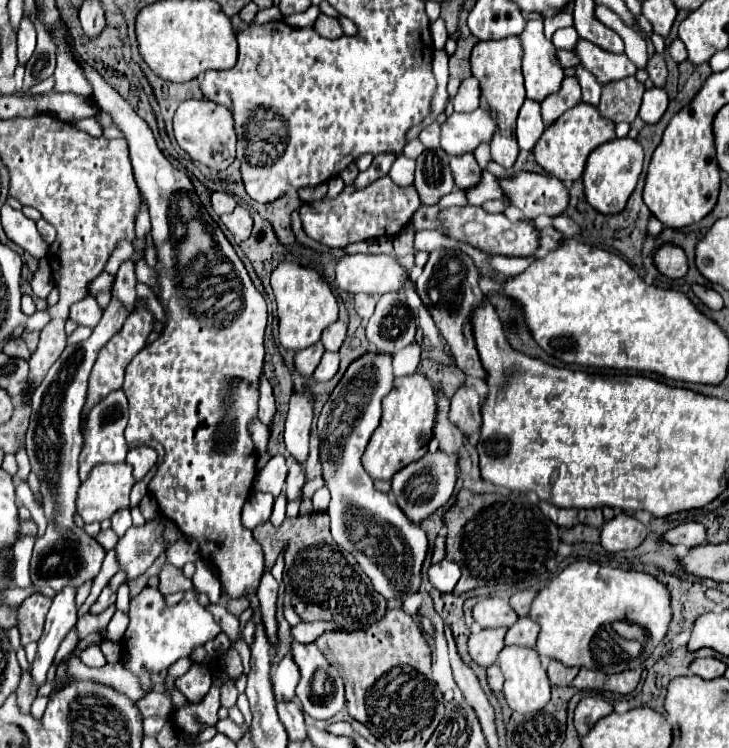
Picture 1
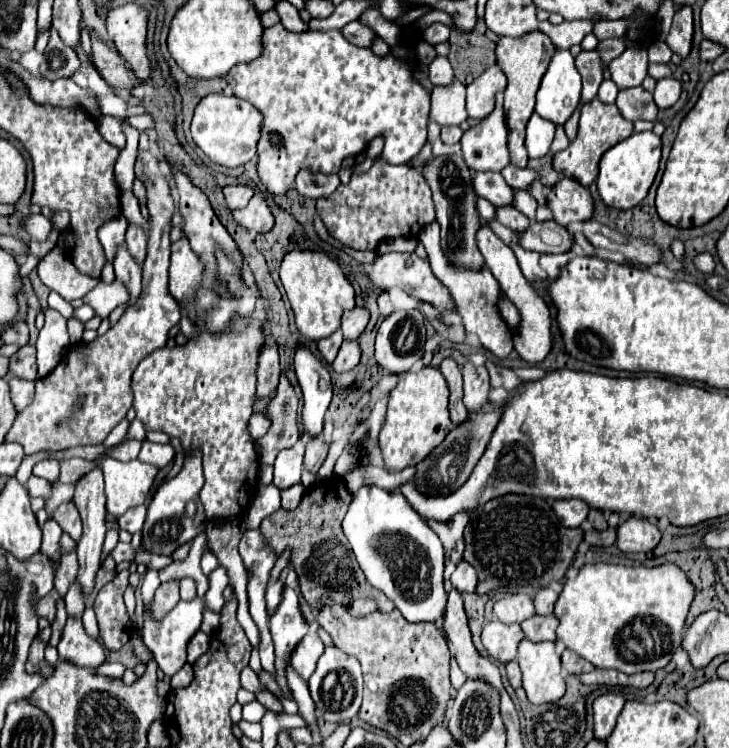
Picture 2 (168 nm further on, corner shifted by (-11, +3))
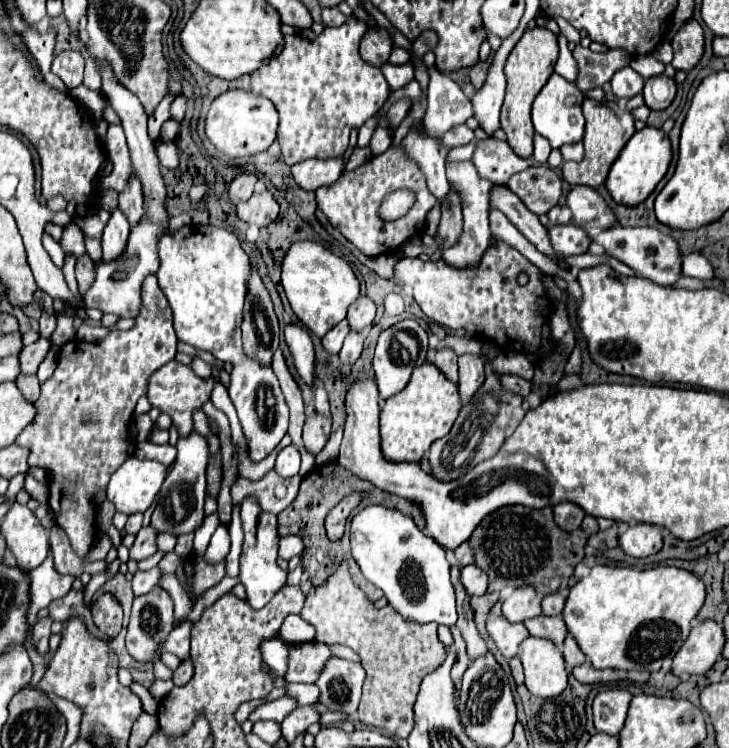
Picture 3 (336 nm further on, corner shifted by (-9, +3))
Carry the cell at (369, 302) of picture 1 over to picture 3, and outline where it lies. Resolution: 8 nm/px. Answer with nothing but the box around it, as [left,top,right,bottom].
[384,293,404,315]

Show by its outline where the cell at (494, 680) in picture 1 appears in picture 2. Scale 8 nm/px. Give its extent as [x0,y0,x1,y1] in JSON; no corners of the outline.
[506,661,522,689]

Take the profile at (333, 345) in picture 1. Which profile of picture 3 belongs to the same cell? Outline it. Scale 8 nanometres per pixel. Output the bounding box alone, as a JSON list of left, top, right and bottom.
[346,297,376,331]

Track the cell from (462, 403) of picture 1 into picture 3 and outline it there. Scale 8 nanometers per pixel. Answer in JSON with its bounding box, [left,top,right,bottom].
[458,355,484,403]

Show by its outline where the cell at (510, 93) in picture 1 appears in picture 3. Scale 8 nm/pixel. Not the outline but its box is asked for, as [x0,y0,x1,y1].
[502,27,558,159]

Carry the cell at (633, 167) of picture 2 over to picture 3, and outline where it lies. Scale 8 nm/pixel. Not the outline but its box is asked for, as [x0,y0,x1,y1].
[604,127,672,205]

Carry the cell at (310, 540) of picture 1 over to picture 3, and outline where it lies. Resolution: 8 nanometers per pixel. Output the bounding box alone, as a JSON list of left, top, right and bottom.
[278,463,424,601]

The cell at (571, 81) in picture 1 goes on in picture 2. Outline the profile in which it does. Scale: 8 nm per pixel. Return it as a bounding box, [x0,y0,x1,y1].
[552,127,570,155]

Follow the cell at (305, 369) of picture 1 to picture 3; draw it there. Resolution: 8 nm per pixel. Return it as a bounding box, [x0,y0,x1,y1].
[322,319,350,355]

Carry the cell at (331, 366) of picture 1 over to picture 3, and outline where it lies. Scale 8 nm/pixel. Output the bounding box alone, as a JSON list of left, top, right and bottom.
[340,331,364,365]

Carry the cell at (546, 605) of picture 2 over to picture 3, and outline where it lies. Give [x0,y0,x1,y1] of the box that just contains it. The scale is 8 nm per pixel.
[542,593,566,615]

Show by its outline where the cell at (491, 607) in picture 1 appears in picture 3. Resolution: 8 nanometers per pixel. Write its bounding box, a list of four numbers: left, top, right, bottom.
[502,587,540,621]

